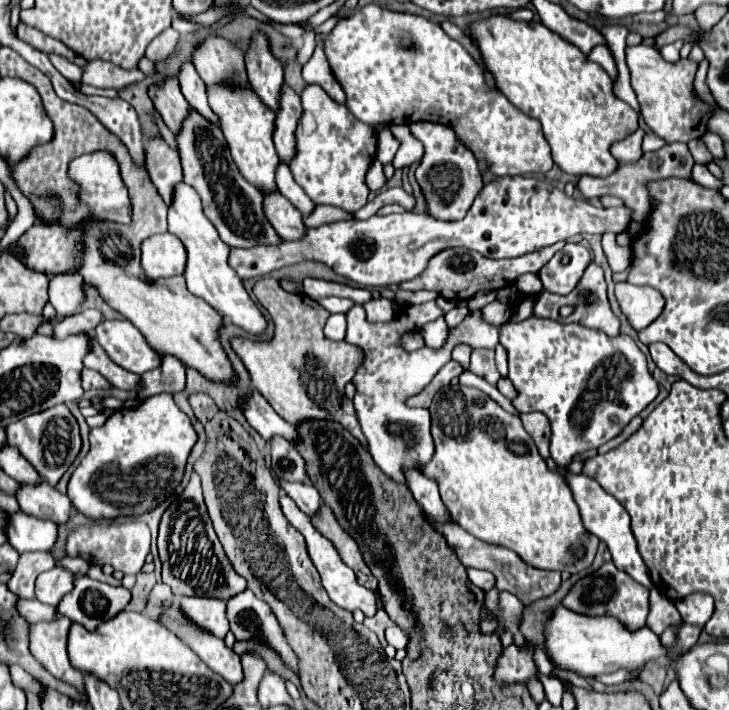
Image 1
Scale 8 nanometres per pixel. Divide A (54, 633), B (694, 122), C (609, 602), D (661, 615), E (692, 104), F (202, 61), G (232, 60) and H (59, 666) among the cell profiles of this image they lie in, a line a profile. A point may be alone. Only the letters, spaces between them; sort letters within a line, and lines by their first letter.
A H
B E
C
D
F G

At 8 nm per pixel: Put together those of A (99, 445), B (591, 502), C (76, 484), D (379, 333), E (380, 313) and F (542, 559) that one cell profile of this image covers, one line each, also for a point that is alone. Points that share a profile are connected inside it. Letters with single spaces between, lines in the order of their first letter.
A C
B
D
E
F

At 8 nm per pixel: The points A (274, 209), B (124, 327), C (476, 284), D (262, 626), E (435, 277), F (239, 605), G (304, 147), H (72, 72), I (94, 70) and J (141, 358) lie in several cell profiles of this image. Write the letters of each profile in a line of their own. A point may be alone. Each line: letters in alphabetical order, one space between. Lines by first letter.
A
B J
C E
D F
G
H
I

